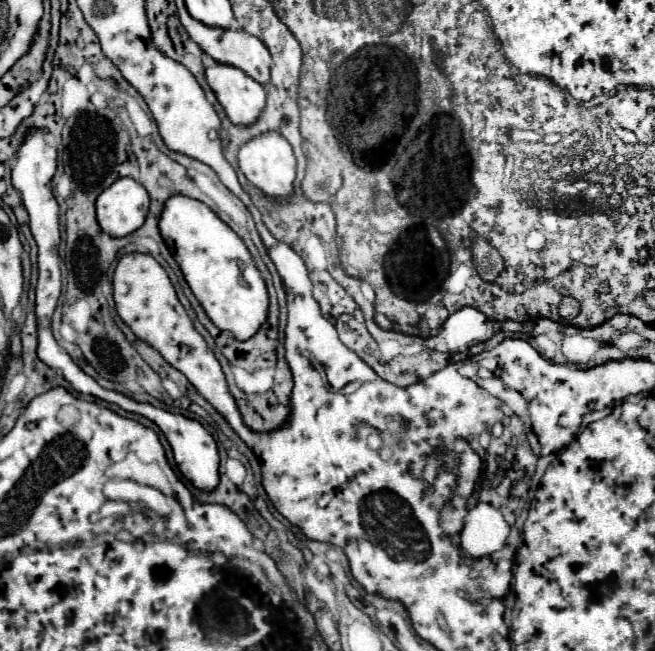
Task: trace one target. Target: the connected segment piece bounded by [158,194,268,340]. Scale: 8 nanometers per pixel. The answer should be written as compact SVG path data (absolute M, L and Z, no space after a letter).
M174 194L164 202L158 228L210 320L220 330L232 332L238 340L256 334L256 328L266 320L268 292L242 238L210 206L184 194Z

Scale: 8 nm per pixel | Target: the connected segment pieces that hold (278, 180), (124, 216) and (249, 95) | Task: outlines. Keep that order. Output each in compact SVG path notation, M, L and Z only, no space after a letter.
M270 130L248 140L238 152L238 164L244 176L268 196L278 198L278 196L288 196L292 192L292 182L296 178L296 156L292 152L290 142L280 132Z
M118 178L96 200L96 218L110 236L128 236L138 230L148 214L148 192L134 178Z
M212 62L204 70L208 86L234 124L252 124L266 104L264 86L230 64Z

